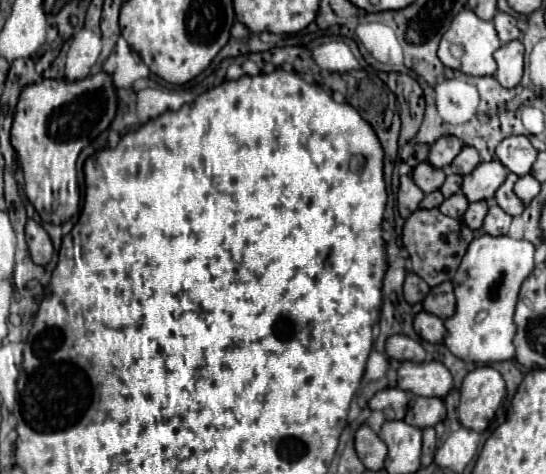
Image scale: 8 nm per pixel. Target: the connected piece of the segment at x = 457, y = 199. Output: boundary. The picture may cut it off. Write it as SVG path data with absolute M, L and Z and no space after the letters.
M457 192L457 194L453 194L451 198L443 200L443 204L439 206L439 210L441 210L445 216L451 216L451 218L461 218L461 216L465 214L467 206L469 206L467 198L465 198L461 192Z

